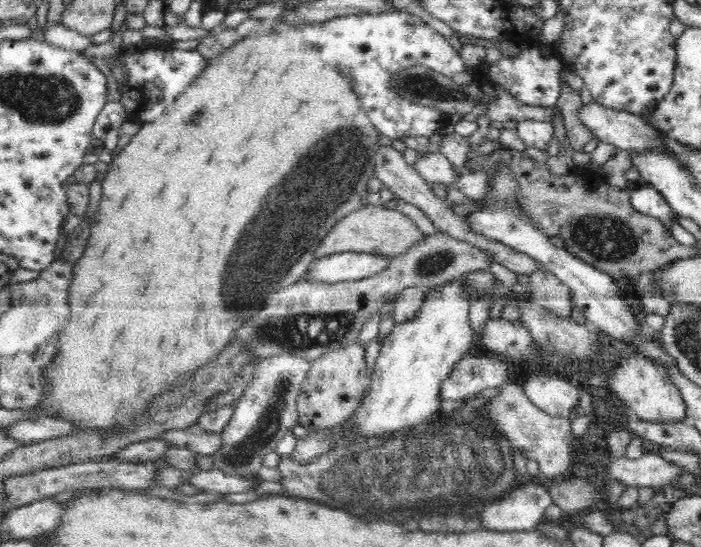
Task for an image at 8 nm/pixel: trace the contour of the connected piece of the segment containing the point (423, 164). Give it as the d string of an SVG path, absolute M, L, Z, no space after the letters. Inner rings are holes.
M433 149L430 153L418 156L413 167L422 175L430 186L434 183L453 184L456 186L459 176L452 167L452 163L439 150Z

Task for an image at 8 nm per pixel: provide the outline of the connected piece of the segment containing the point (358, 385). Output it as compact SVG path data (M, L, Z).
M357 341L346 348L329 351L314 360L308 370L308 377L301 384L301 394L296 400L301 426L307 430L324 430L350 420L369 388L370 379L366 374L365 362L366 347Z

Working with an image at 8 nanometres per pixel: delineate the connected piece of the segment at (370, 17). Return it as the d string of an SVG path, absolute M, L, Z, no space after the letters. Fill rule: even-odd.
M382 11L381 13L362 13L353 15L340 15L332 17L321 23L314 23L303 28L303 40L311 46L321 50L321 60L325 64L331 64L339 70L340 74L351 78L351 85L355 96L359 98L362 106L362 120L367 124L374 125L380 133L393 139L400 139L405 136L429 137L440 130L447 123L448 117L439 110L429 106L420 106L408 102L391 89L390 79L393 74L407 69L411 66L422 65L444 76L454 76L458 72L464 72L464 62L458 54L454 54L454 48L448 43L448 39L440 35L436 29L421 20L421 16L407 11Z

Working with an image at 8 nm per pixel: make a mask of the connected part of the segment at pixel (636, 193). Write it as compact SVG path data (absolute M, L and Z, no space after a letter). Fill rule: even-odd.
M639 187L633 191L629 190L629 197L634 210L645 216L657 218L665 228L670 229L671 220L676 220L677 214L660 194L660 191L654 187Z

